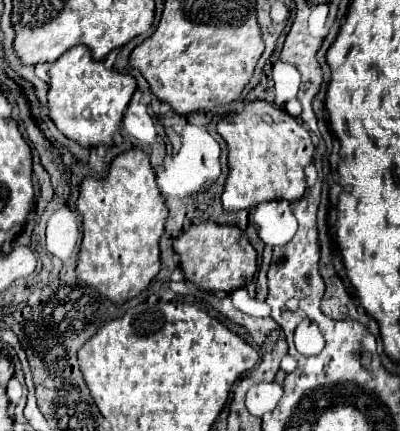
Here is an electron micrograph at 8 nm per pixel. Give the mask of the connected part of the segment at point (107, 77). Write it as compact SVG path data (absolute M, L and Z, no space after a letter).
M82 45L64 53L60 61L54 61L50 67L50 91L48 91L48 109L54 125L80 147L92 149L98 145L112 145L114 133L120 129L122 115L136 91L136 81L132 75L110 71L104 63L94 61L90 51Z

